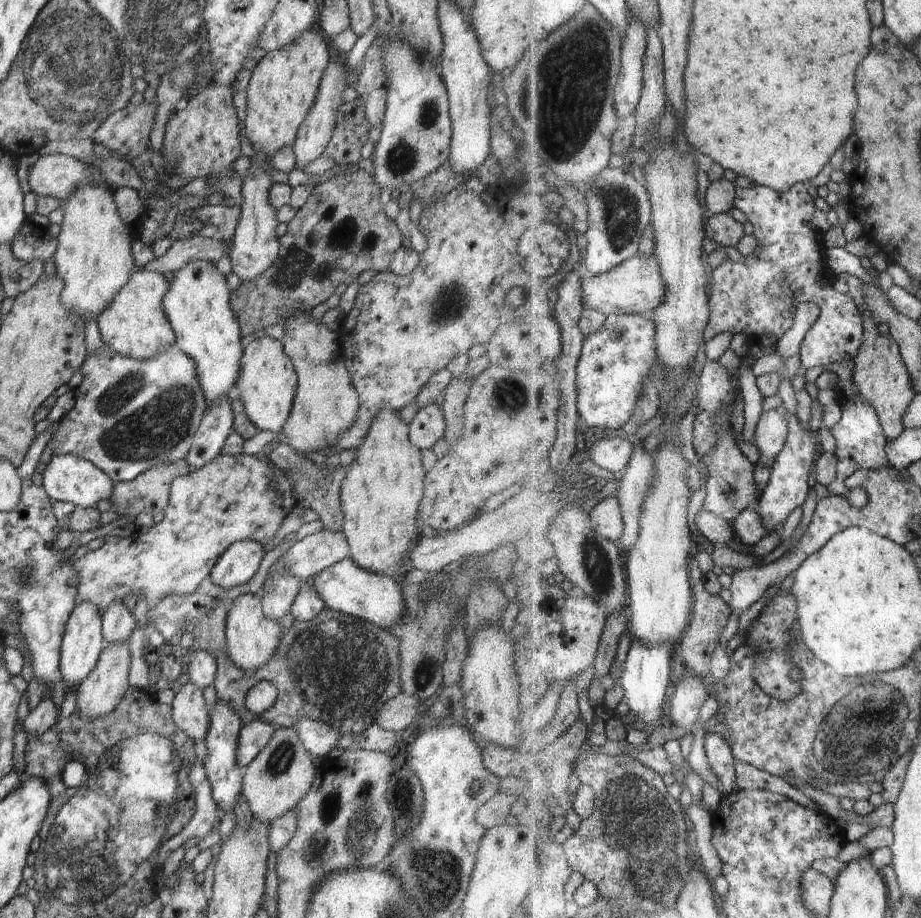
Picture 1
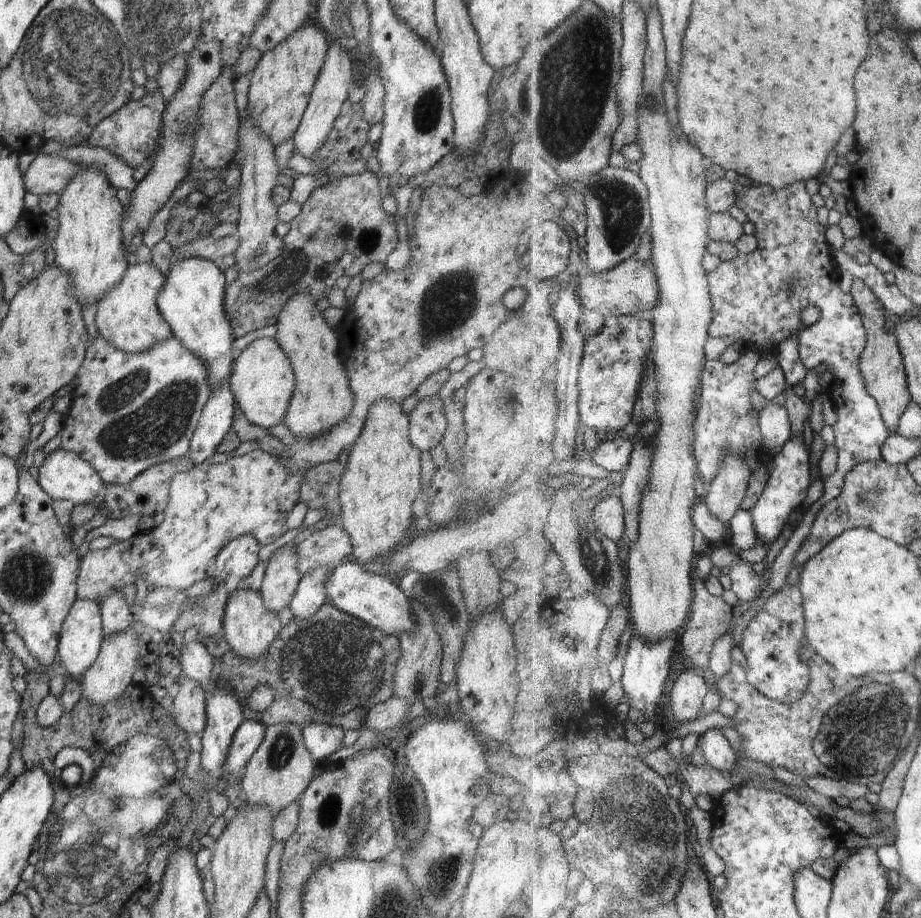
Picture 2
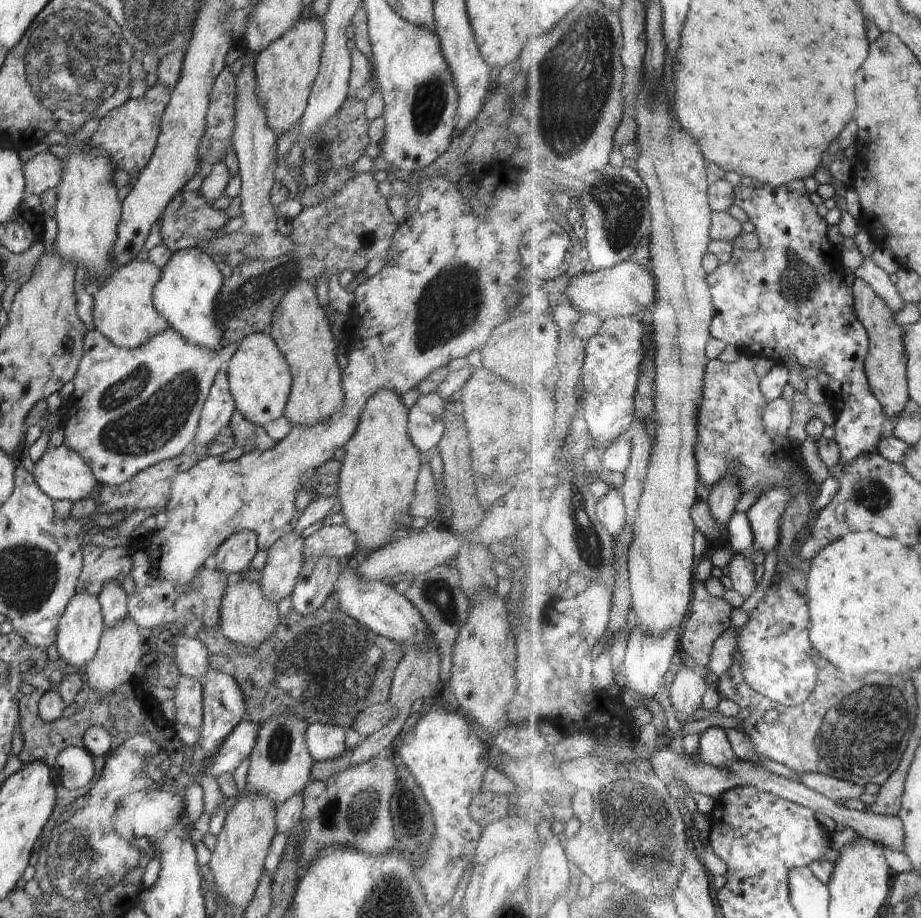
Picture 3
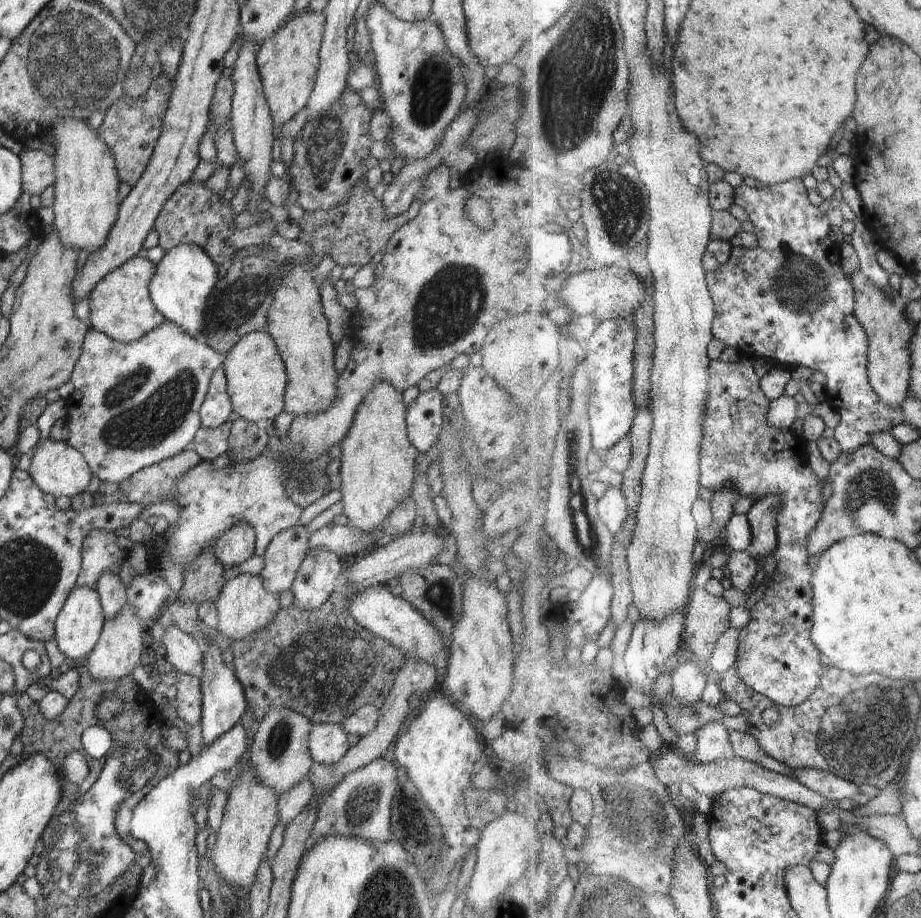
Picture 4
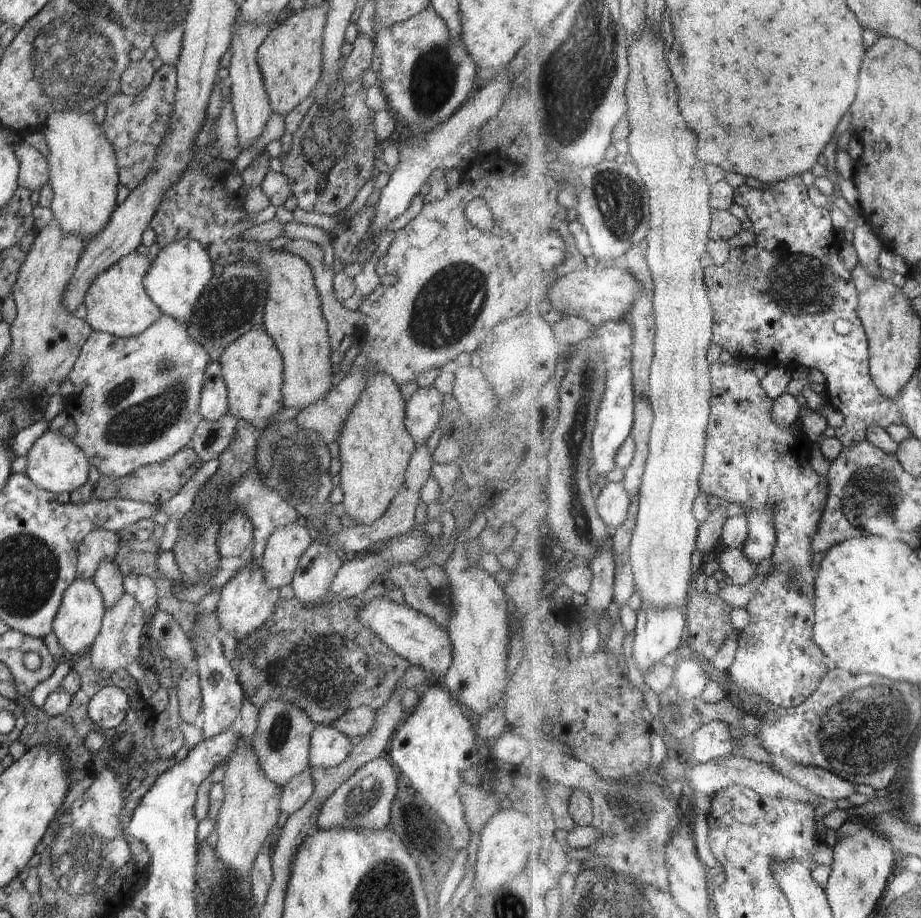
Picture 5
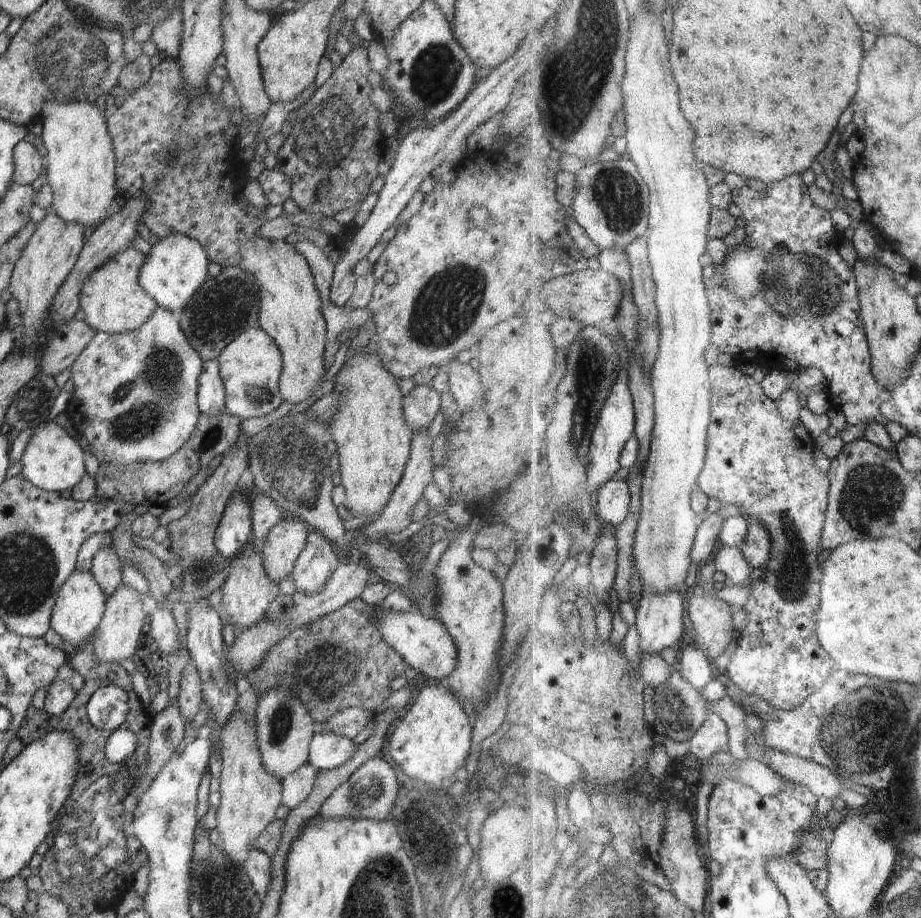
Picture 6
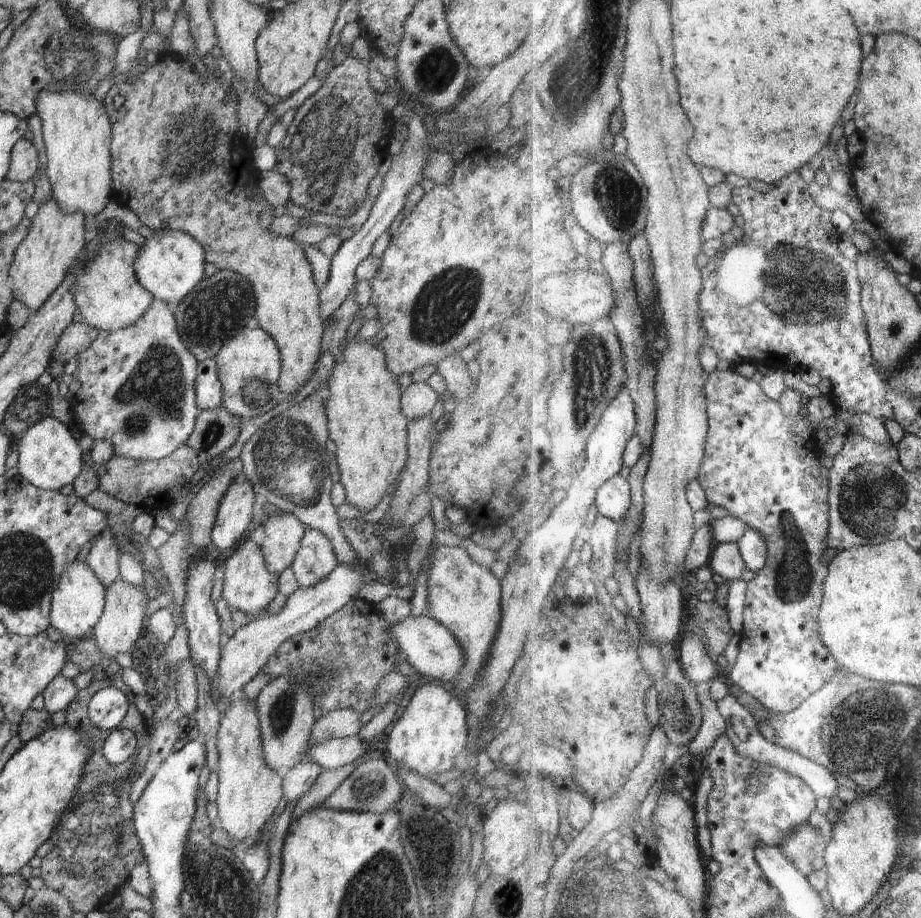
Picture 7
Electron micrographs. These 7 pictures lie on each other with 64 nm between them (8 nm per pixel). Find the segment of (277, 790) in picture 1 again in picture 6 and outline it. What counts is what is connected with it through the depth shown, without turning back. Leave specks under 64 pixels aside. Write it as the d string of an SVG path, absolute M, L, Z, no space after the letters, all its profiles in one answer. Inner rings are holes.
M270 688L258 698L255 714L256 744L262 756L266 772L278 780L284 780L309 760L309 745L318 726L308 708L286 688Z

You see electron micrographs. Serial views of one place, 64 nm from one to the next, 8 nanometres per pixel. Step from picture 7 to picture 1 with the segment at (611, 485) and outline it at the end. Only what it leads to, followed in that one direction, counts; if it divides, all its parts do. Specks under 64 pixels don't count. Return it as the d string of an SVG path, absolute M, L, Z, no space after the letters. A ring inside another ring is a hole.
M608 497L598 503L591 512L594 528L606 538L619 544L625 533L625 518L620 499Z

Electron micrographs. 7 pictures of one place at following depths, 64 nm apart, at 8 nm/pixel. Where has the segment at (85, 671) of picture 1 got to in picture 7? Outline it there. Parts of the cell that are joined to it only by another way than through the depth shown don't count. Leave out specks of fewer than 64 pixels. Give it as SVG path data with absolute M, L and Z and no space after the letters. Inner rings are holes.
M76 559L60 576L58 586L52 592L50 625L69 640L82 640L92 635L105 608L106 590L84 562Z

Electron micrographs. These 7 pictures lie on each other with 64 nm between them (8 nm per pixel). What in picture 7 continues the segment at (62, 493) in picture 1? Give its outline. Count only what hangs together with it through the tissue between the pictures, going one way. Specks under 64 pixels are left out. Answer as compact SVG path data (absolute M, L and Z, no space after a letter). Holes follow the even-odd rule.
M53 417L44 418L30 426L17 444L19 475L34 487L46 491L60 491L67 484L73 484L82 472L84 459L83 446L72 435L70 427Z

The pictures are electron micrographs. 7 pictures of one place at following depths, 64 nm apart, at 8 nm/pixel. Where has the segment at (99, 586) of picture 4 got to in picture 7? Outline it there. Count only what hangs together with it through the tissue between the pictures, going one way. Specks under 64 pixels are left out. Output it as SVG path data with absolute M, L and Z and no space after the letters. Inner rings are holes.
M110 530L102 531L94 540L86 563L104 588L108 588L121 577L119 556L120 551L115 536L111 534Z

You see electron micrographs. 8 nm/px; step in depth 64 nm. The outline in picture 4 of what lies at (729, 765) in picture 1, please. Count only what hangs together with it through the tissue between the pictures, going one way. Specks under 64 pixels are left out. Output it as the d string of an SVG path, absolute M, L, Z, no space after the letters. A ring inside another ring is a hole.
M708 723L696 733L699 736L696 756L702 763L725 761L737 755L731 739L732 731L724 723Z

